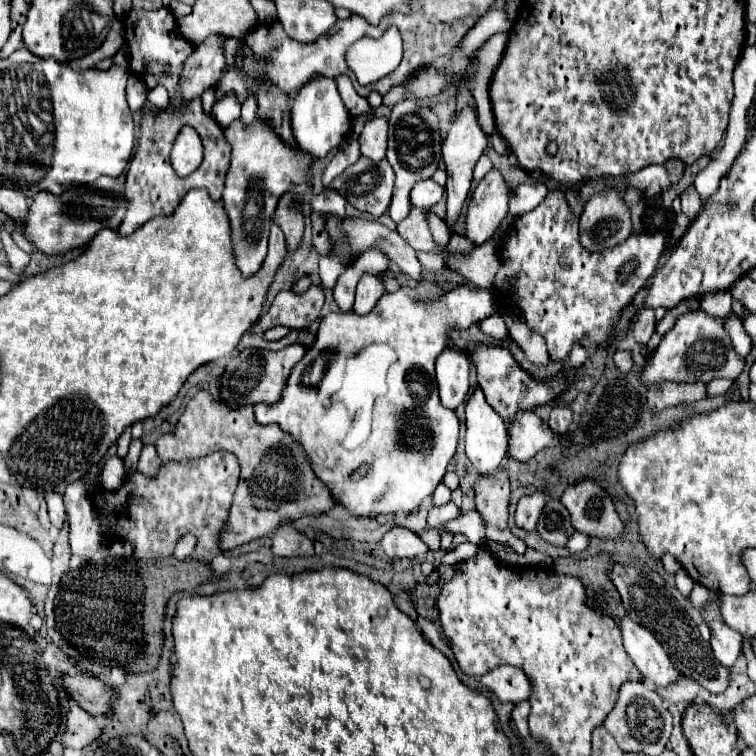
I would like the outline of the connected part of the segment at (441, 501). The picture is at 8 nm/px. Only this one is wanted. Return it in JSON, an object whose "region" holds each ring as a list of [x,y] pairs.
{"region":[[[443,483],[435,489],[435,493],[433,493],[433,507],[441,507],[441,505],[445,505],[445,503],[449,503],[449,499],[451,499],[451,489],[447,489]]]}

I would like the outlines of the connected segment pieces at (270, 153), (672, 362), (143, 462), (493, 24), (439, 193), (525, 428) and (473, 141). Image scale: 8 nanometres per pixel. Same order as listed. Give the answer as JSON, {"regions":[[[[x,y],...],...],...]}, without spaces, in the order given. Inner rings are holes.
{"regions":[[[[255,119],[245,129],[241,121],[233,121],[225,129],[225,137],[231,145],[231,165],[225,179],[223,207],[231,223],[231,243],[235,263],[243,277],[255,275],[255,271],[259,271],[265,261],[273,211],[277,207],[279,197],[285,191],[295,191],[304,199],[311,197],[310,206],[313,211],[333,215],[337,221],[347,219],[346,199],[343,199],[343,195],[329,189],[324,189],[319,195],[311,195],[309,187],[311,159],[307,159],[301,151],[287,151],[287,147],[279,143],[279,137],[271,131],[271,127],[267,127],[267,123],[259,123],[259,119]]],[[[703,309],[683,313],[673,325],[673,329],[663,337],[651,361],[645,365],[641,379],[645,383],[663,383],[663,381],[709,383],[713,379],[723,379],[723,377],[735,379],[745,367],[745,357],[735,353],[735,349],[731,347],[731,339],[725,333],[723,325],[725,325],[725,319],[713,317],[705,313]]],[[[146,445],[141,452],[137,471],[149,478],[153,478],[158,474],[161,465],[155,446]]],[[[491,9],[487,11],[487,15],[483,15],[479,19],[479,23],[467,31],[467,35],[463,37],[463,41],[459,43],[459,51],[463,51],[467,57],[473,55],[473,51],[493,33],[505,33],[509,31],[509,21],[507,21],[507,13],[501,9]]],[[[425,179],[415,183],[415,187],[411,189],[411,205],[415,207],[423,207],[423,209],[431,209],[441,197],[443,197],[443,187],[439,187],[433,179]]],[[[517,411],[513,419],[507,423],[509,431],[509,447],[507,455],[517,461],[531,459],[539,449],[559,443],[559,435],[549,429],[533,411]]],[[[465,109],[463,113],[455,115],[455,119],[451,121],[449,135],[443,143],[443,159],[445,159],[445,165],[447,165],[447,185],[445,185],[445,189],[447,189],[447,219],[449,219],[447,223],[449,223],[449,227],[453,225],[457,215],[461,213],[461,207],[469,196],[471,179],[473,179],[473,167],[479,161],[479,157],[485,153],[485,147],[487,147],[487,135],[477,125],[477,119],[475,119],[473,111]]]]}

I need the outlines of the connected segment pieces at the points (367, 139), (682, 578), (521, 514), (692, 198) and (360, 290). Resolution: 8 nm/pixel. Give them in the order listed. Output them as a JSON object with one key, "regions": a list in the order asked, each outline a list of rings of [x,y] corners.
{"regions":[[[[375,117],[365,123],[361,135],[359,135],[359,145],[361,145],[361,155],[371,159],[371,161],[381,161],[385,159],[385,149],[387,149],[387,119],[385,117]]],[[[679,571],[677,575],[675,575],[675,583],[677,583],[677,589],[679,589],[679,593],[683,595],[683,597],[689,597],[689,593],[691,593],[691,589],[693,589],[693,585],[695,585],[695,581],[687,575],[687,571]]],[[[533,493],[529,497],[521,497],[515,511],[515,525],[525,531],[535,531],[535,523],[541,515],[545,497],[541,493]]],[[[687,187],[683,193],[681,193],[681,207],[683,207],[683,213],[689,217],[689,219],[695,219],[695,215],[699,213],[701,209],[701,199],[699,199],[699,193],[695,191],[695,187]]],[[[365,273],[357,283],[357,295],[355,295],[353,311],[367,315],[375,307],[375,303],[383,297],[383,293],[385,293],[383,281],[377,275]]]]}

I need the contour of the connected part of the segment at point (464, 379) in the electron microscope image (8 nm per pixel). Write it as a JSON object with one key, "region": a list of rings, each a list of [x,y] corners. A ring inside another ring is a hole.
{"region":[[[447,349],[435,361],[435,381],[439,387],[441,405],[457,409],[469,391],[471,361],[463,351]]]}

